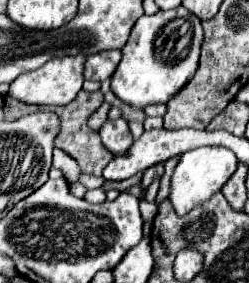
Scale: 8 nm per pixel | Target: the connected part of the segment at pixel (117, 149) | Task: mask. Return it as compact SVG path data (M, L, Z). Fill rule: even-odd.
M117 118L117 120L107 120L101 128L99 128L99 136L103 140L103 146L111 152L111 154L125 154L133 142L133 136L129 132L127 120Z

